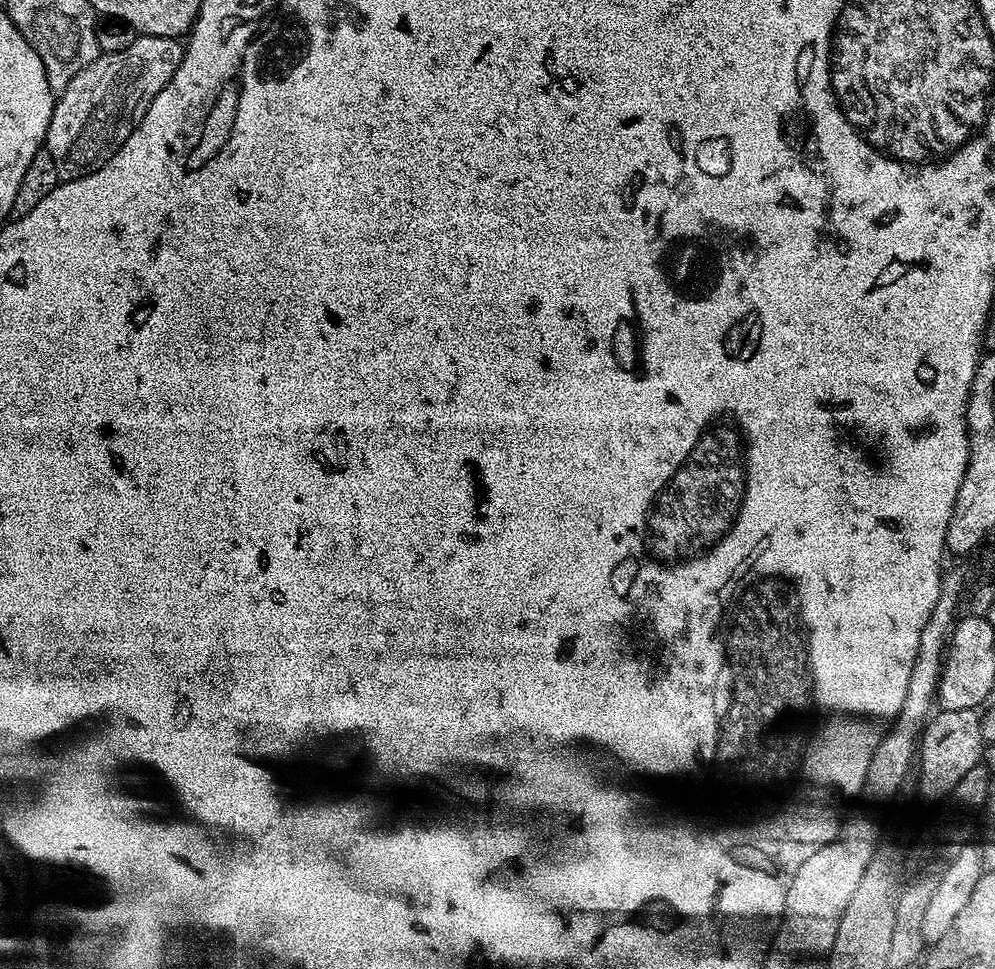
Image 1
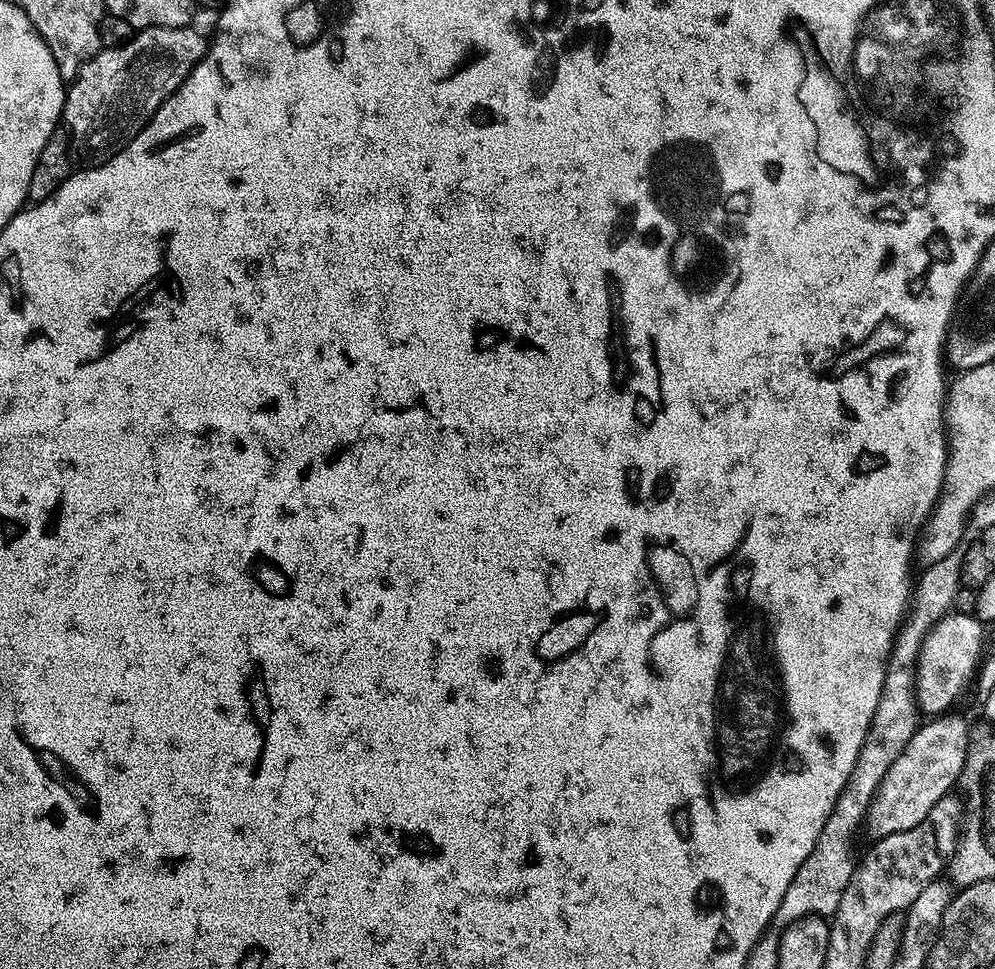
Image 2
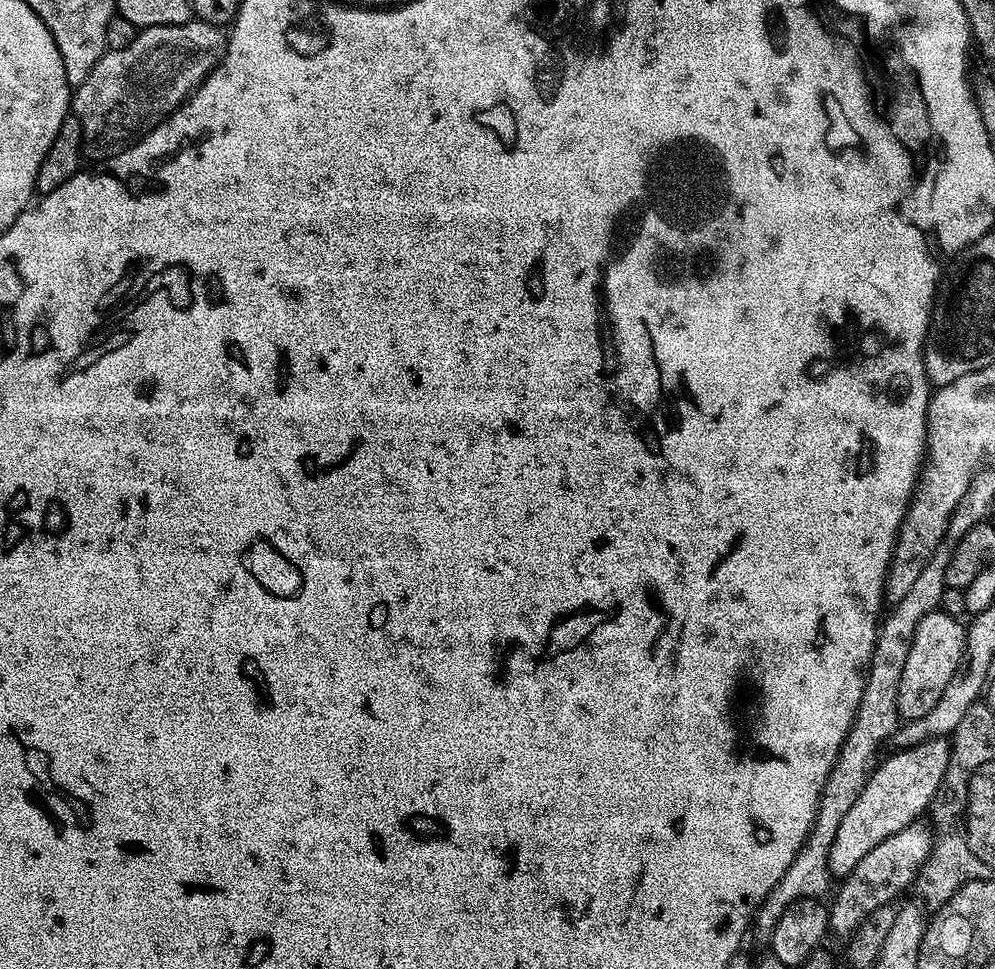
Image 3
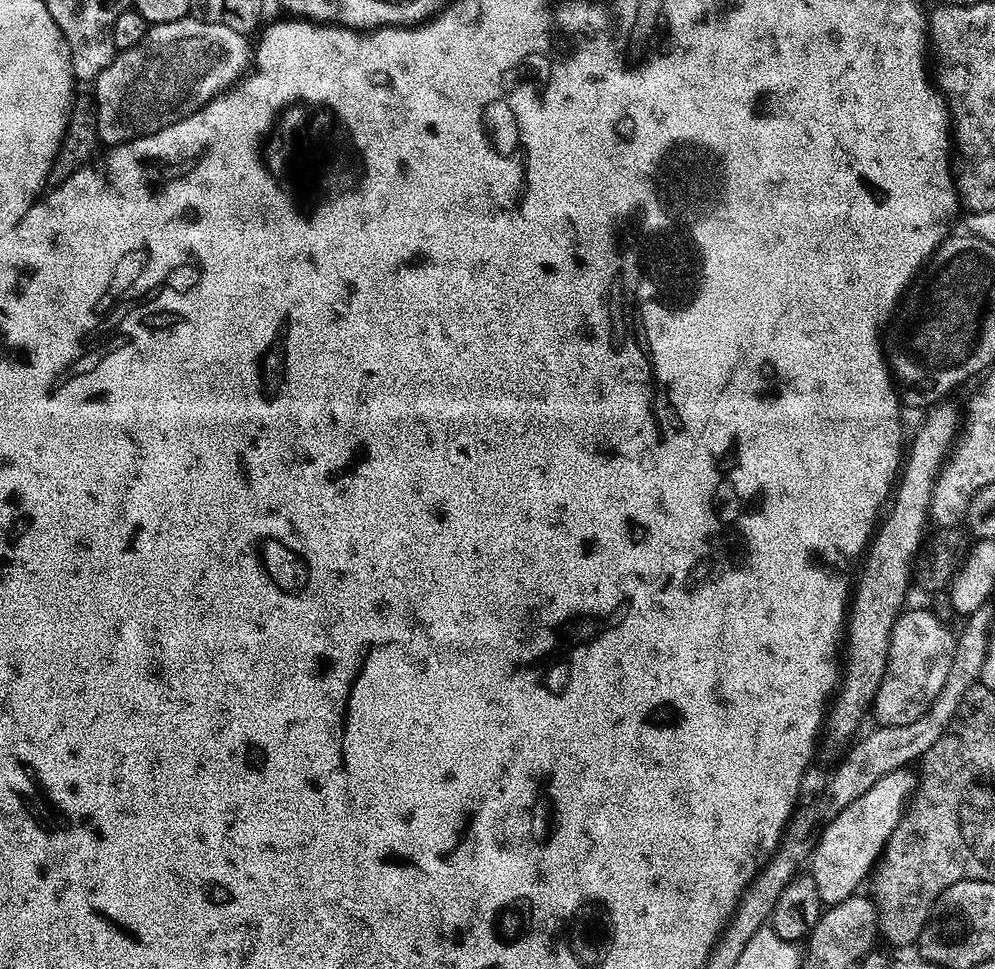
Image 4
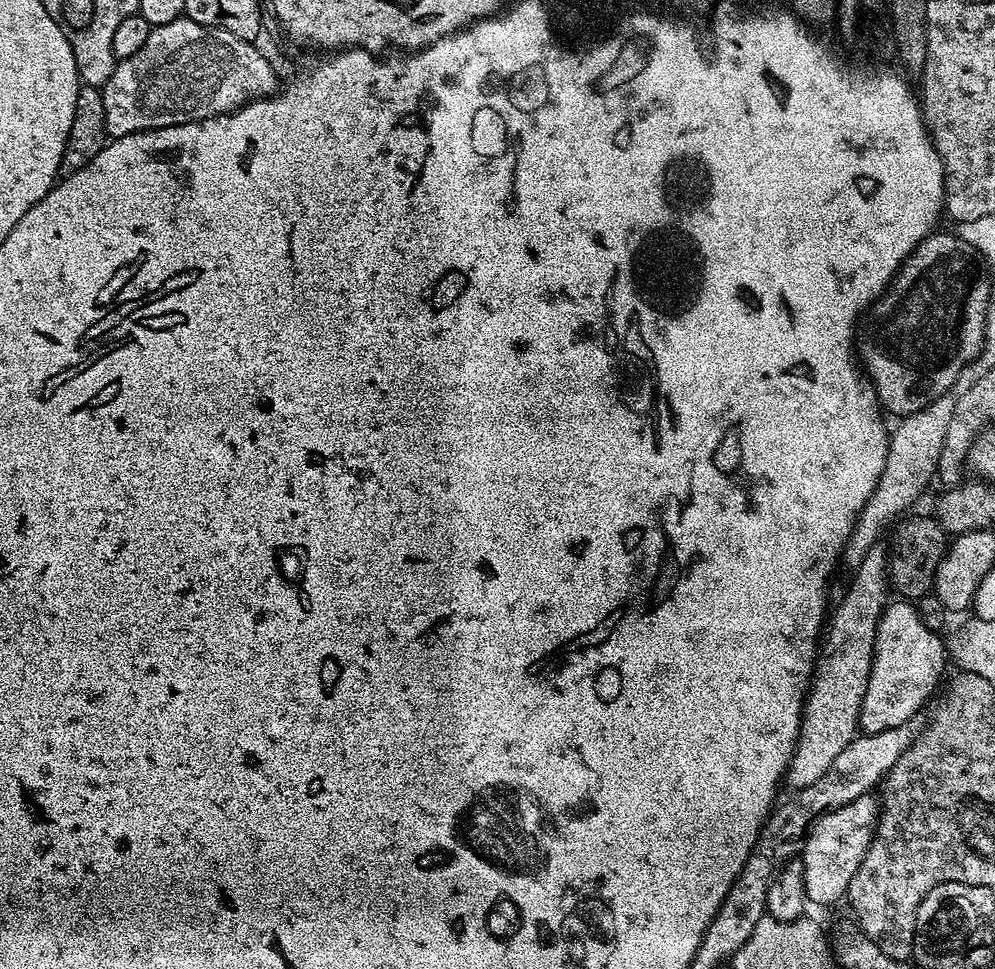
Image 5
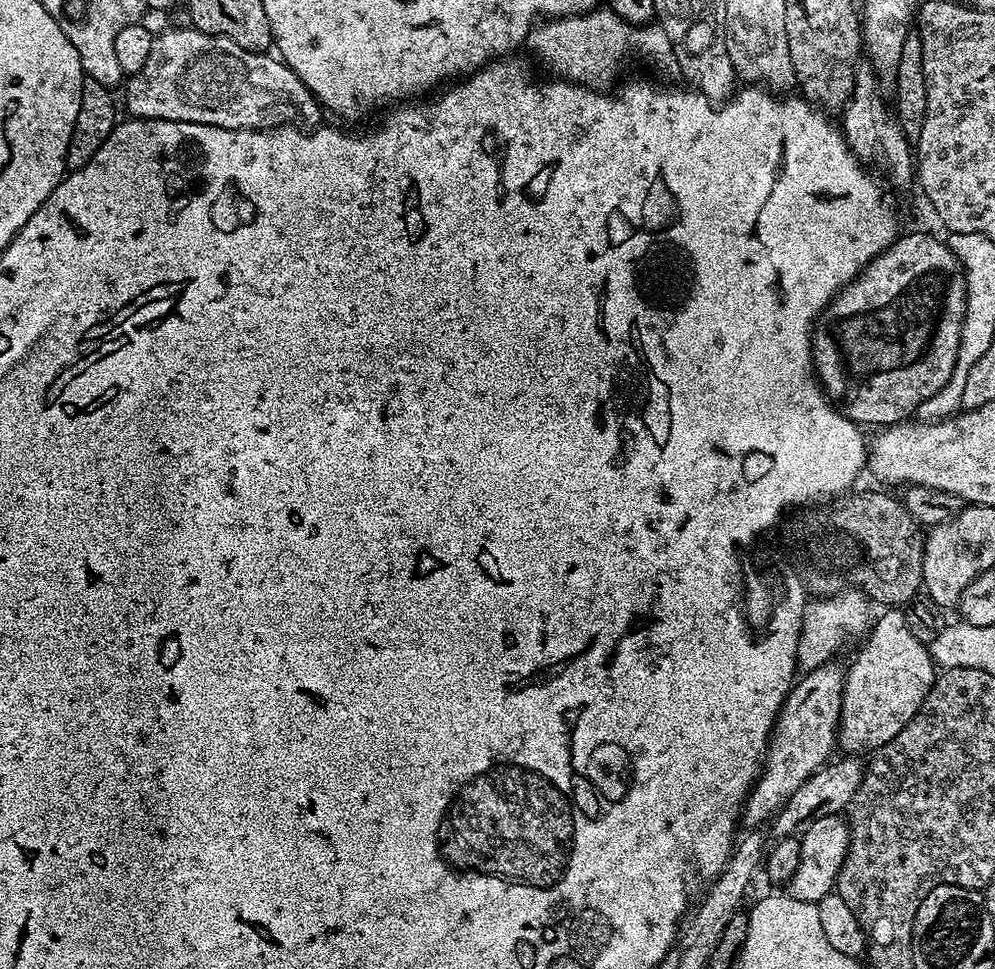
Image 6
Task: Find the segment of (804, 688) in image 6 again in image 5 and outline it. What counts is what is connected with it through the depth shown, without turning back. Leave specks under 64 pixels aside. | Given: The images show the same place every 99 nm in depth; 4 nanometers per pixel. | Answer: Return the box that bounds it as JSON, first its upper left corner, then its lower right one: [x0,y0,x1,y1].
[786,547,890,789]

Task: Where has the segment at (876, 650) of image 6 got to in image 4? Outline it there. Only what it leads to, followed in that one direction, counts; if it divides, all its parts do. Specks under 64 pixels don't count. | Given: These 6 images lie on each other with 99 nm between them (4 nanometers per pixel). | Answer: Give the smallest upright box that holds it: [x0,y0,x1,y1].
[870,607,956,728]

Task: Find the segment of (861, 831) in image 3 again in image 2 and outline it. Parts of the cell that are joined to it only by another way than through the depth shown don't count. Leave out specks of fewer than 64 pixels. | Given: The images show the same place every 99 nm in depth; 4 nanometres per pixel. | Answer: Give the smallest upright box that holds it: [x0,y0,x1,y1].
[866,714,970,838]

